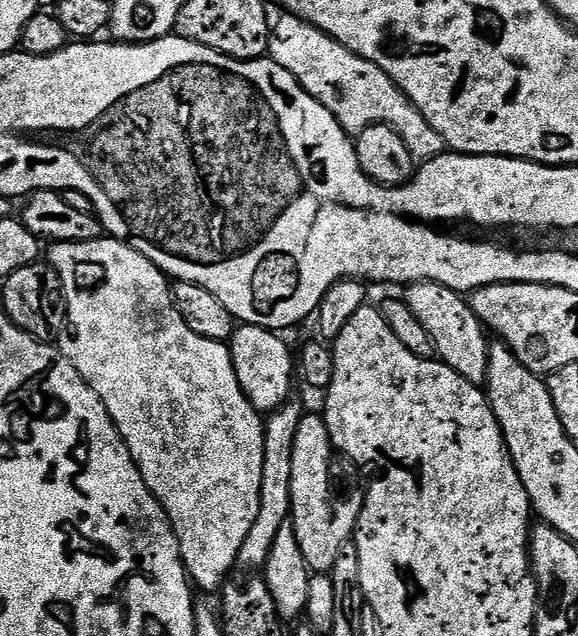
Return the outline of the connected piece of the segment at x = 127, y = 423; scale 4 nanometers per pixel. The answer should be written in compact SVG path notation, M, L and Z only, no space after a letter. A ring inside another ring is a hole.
M102 237L95 240L83 240L81 243L54 242L48 248L47 262L61 274L65 290L68 330L59 340L61 355L67 357L71 365L75 365L79 377L83 377L83 381L96 393L99 401L103 401L143 481L149 487L149 492L161 502L161 508L167 513L169 524L173 526L173 531L177 535L186 575L198 588L201 586L205 591L215 590L216 592L232 576L229 574L232 573L233 567L238 566L239 549L243 549L243 540L246 539L255 517L259 517L259 485L263 485L263 437L265 436L263 415L262 412L253 408L251 401L239 385L239 377L235 373L233 364L233 354L229 352L226 344L211 341L207 337L199 337L193 332L191 325L183 321L183 317L173 306L173 288L165 272L159 270L147 257L143 257L143 253L139 253L128 243L122 243L120 239Z

